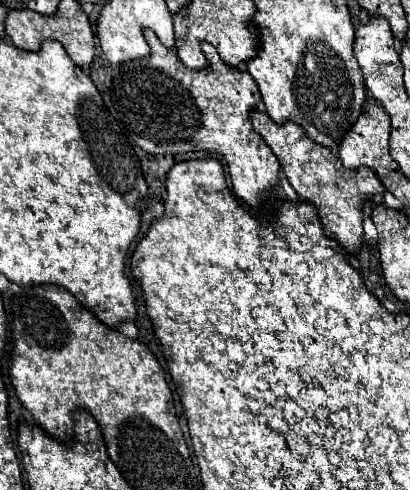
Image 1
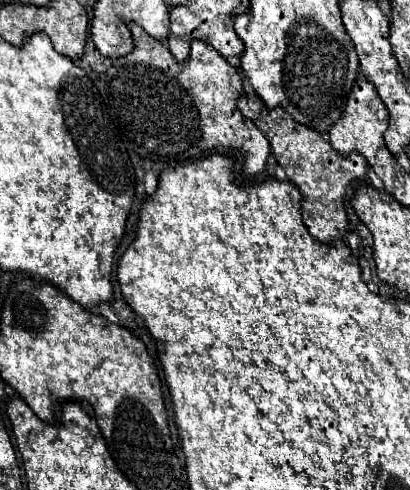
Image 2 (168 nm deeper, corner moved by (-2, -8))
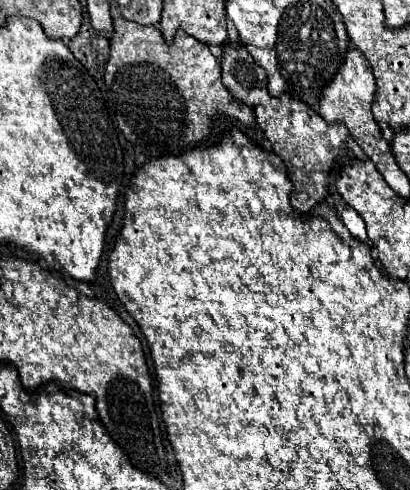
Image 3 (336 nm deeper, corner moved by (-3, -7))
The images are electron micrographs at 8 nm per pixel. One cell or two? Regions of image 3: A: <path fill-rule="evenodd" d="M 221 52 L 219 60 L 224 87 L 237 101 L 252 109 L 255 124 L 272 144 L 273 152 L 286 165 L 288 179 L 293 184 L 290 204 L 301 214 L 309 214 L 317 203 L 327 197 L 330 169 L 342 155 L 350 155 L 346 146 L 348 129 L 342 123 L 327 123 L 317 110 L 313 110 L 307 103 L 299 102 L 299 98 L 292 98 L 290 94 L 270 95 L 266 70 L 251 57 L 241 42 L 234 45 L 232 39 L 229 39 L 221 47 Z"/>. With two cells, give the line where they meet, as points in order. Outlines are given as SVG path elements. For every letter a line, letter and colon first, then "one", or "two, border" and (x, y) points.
A: one

